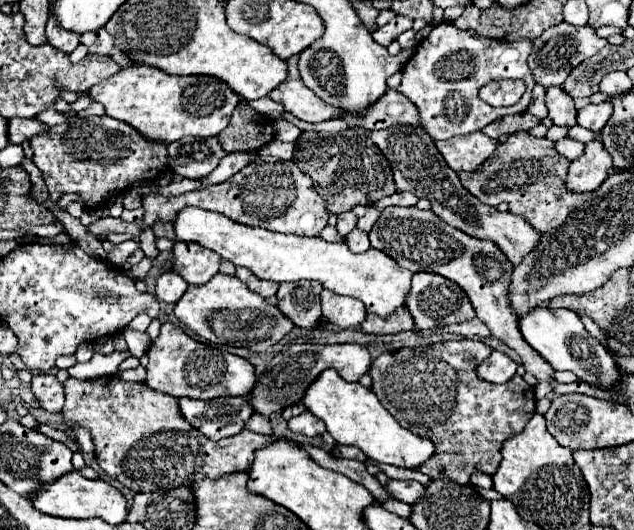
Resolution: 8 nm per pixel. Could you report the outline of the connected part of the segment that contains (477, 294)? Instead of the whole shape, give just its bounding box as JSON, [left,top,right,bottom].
[369,206,553,380]

